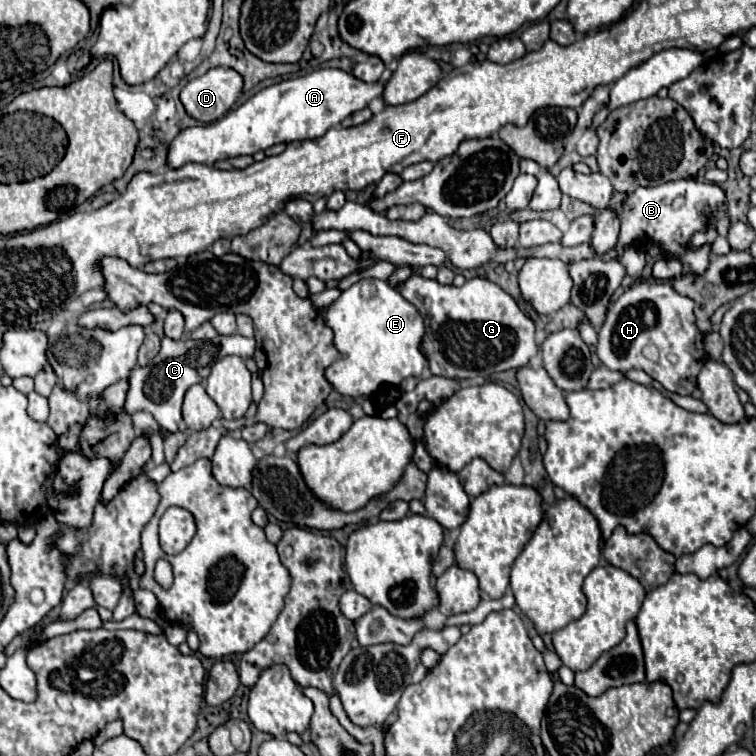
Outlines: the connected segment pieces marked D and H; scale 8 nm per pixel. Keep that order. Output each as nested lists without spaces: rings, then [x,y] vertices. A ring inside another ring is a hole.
[[[212,68],[204,76],[190,80],[182,92],[180,102],[188,116],[198,122],[214,122],[222,118],[242,92],[242,76],[232,68]]]
[[[636,284],[628,288],[608,310],[606,320],[598,332],[596,354],[610,370],[644,370],[668,392],[690,396],[696,388],[696,376],[706,360],[702,334],[696,328],[696,318],[692,310],[694,302],[686,296],[680,296],[670,284]],[[646,346],[656,346],[660,352],[660,360],[654,362],[646,358]]]

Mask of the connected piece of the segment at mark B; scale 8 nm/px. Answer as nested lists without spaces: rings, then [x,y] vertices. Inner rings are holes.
[[[694,178],[690,180],[676,180],[676,182],[666,182],[660,186],[640,186],[636,188],[630,198],[626,200],[626,206],[630,210],[630,214],[618,214],[622,220],[622,230],[620,230],[620,240],[616,244],[618,252],[624,252],[624,246],[636,244],[644,238],[652,238],[654,242],[662,244],[662,250],[670,256],[676,256],[682,260],[684,268],[682,272],[694,272],[694,274],[702,274],[706,270],[708,264],[708,256],[710,256],[710,248],[704,246],[696,252],[688,252],[686,246],[690,244],[690,238],[694,232],[704,230],[706,222],[704,222],[704,212],[708,210],[722,210],[724,206],[724,192],[720,186],[712,184],[712,182],[698,182]],[[682,196],[684,204],[680,208],[674,208],[674,200]]]

